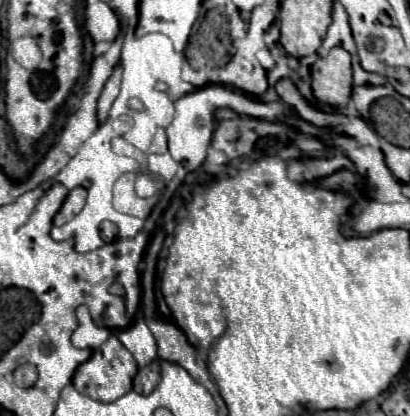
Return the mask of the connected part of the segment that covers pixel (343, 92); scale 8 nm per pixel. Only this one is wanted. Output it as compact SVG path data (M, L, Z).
M333 47L329 55L319 57L311 69L311 89L319 101L331 107L345 107L351 99L351 57L343 47Z

